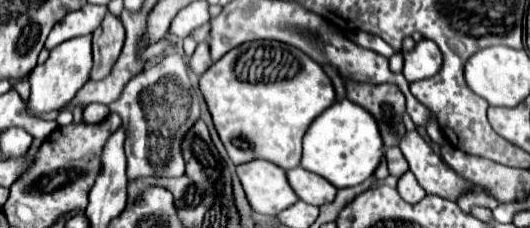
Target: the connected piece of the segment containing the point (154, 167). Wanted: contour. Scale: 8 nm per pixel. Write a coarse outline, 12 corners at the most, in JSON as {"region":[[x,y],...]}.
{"region":[[184,54],[136,74],[122,116],[128,180],[184,176],[200,118]]}

